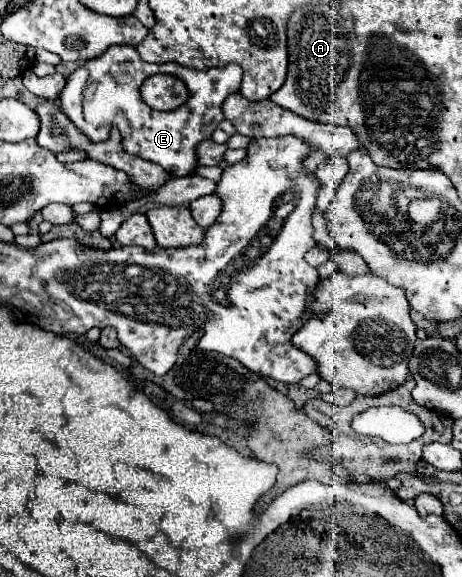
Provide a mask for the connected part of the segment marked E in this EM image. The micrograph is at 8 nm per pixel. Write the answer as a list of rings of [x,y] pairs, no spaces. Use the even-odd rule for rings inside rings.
[[[114,45],[100,57],[86,61],[68,77],[58,103],[68,119],[94,143],[106,141],[110,137],[110,129],[116,127],[122,135],[126,153],[158,163],[170,175],[184,177],[196,169],[196,145],[210,139],[216,125],[224,119],[222,101],[240,89],[240,81],[242,69],[236,63],[222,69],[196,71],[180,67],[178,63],[146,63],[140,59],[134,47]],[[158,73],[171,74],[185,82],[190,90],[190,99],[182,107],[172,111],[156,111],[144,103],[140,87],[148,77]]]

